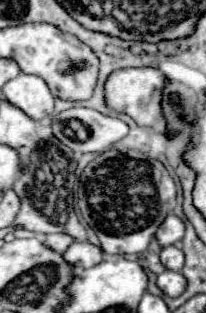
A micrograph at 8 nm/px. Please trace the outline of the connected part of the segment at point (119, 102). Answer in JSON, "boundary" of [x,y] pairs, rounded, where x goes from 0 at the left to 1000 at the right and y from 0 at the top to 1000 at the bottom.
{"boundary":[[[733,214],[549,227],[510,265],[519,335],[578,361],[617,361],[684,406],[723,406],[772,431],[820,431],[811,387],[782,367],[782,316],[791,316],[791,284],[811,265],[820,265],[811,240],[791,240],[772,220],[733,220]]]}

